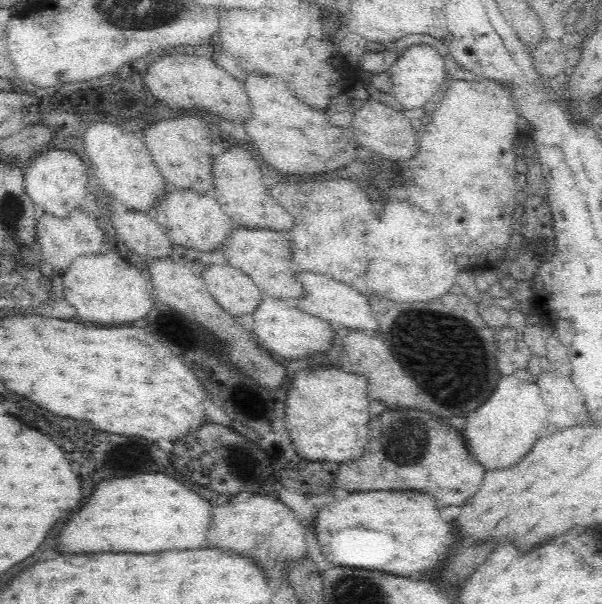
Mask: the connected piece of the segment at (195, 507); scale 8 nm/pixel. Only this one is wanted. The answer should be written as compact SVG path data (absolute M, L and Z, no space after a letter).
M135 474L99 482L91 498L75 512L59 534L63 552L135 552L151 554L161 550L193 550L205 546L211 522L211 504L183 488L165 474Z

